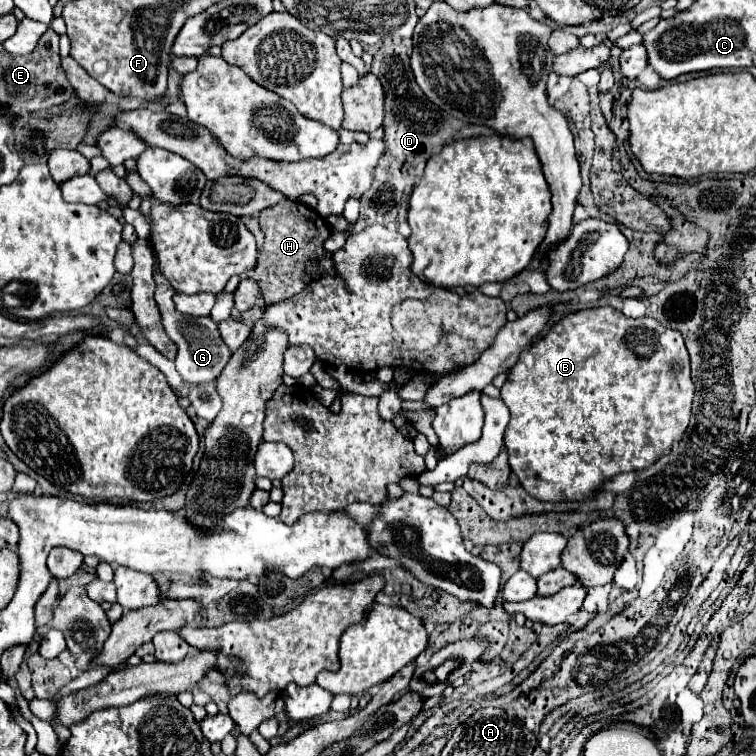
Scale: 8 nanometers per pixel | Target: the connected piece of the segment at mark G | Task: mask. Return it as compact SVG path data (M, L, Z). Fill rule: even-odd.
M155 269L155 283L157 283L157 291L155 291L155 301L161 309L161 315L163 315L163 327L167 331L167 335L175 341L177 345L177 359L175 359L175 365L177 365L177 371L181 373L181 377L187 381L187 383L215 383L215 379L219 377L221 369L227 365L231 353L229 353L229 347L225 345L225 341L221 341L221 335L219 335L219 329L217 329L217 323L207 315L207 317L191 317L191 315L183 315L179 311L175 311L175 305L173 305L173 287L169 285L169 281L159 273L159 269Z

